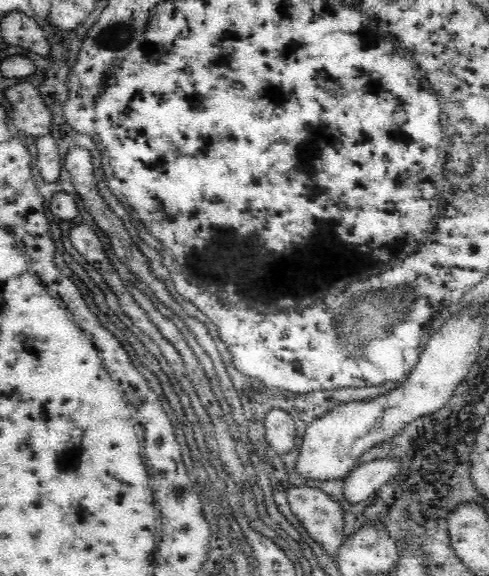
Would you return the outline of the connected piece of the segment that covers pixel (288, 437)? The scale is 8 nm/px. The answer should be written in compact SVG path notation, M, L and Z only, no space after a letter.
M279 408L270 409L265 412L263 421L265 439L280 456L296 448L297 426L288 412Z

